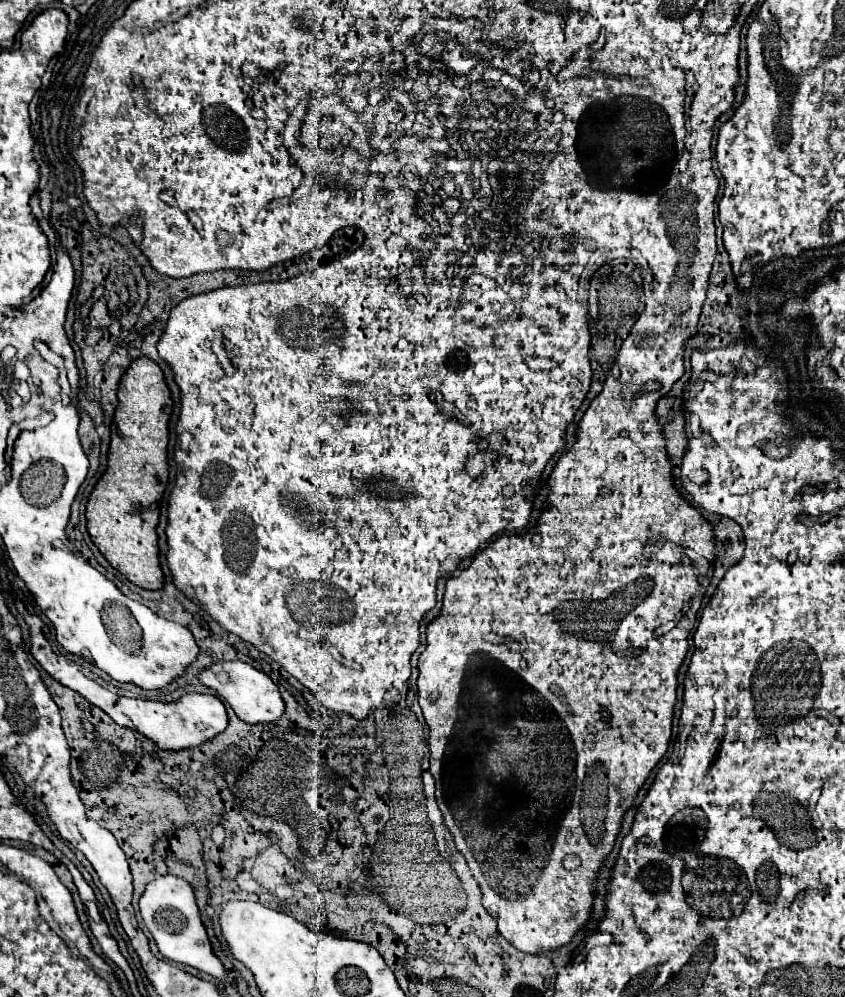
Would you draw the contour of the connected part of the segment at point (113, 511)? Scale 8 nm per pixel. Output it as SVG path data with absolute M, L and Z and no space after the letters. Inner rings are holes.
M146 356L136 358L128 370L124 372L118 388L118 406L110 424L110 450L108 450L108 468L102 474L100 482L94 486L88 504L86 504L86 526L92 542L102 552L102 556L110 562L114 570L126 576L132 584L158 590L164 586L164 576L158 562L158 502L164 494L168 482L168 462L166 462L166 446L168 446L168 420L170 420L170 390L164 382L164 374L158 364Z

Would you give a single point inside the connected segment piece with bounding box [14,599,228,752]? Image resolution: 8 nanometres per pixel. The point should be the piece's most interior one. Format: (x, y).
(196, 718)

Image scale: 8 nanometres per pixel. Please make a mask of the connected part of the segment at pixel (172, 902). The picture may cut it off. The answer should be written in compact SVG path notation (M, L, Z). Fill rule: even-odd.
M160 876L152 880L144 894L140 896L140 914L144 918L144 924L148 926L152 938L156 940L160 952L174 962L198 968L200 972L212 974L214 978L226 978L224 966L218 960L218 956L212 952L212 944L208 940L206 928L200 918L200 910L196 906L194 888L176 876Z

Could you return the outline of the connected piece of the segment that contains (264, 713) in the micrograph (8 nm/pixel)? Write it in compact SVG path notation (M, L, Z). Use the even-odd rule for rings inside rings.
M244 662L212 664L206 670L202 670L198 678L202 684L216 690L220 698L232 706L234 714L246 724L262 724L262 722L270 724L270 722L276 722L284 714L284 702L276 684L264 672L252 668L250 664L244 664Z

